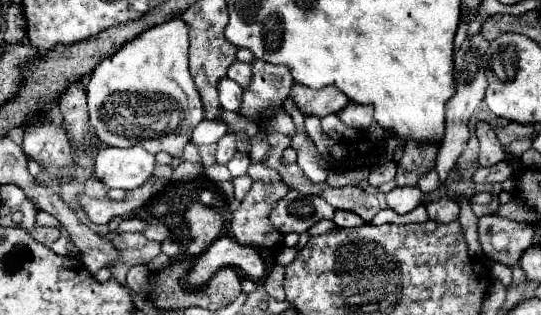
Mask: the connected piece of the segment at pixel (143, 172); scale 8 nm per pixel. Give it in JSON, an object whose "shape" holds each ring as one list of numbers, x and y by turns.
{"shape":[[107,147,97,153,95,173,107,187,137,189,153,177,155,155,143,147,115,149]]}

